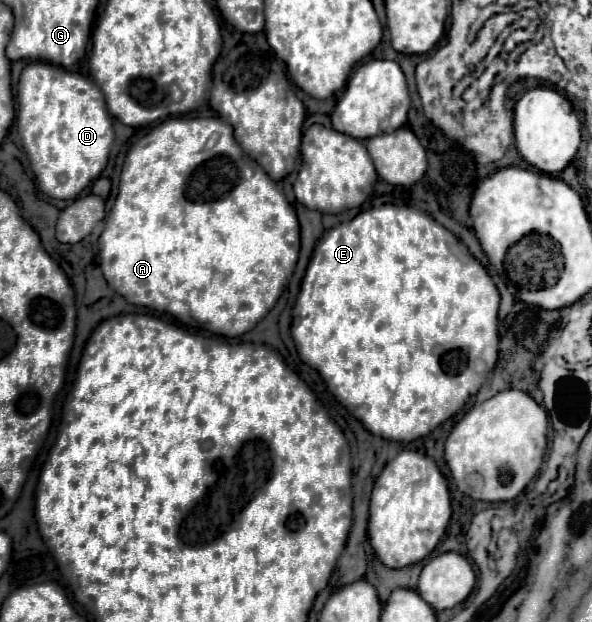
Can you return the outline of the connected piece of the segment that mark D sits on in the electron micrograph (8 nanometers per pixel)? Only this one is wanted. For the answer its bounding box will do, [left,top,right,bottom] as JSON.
[17,62,113,200]

